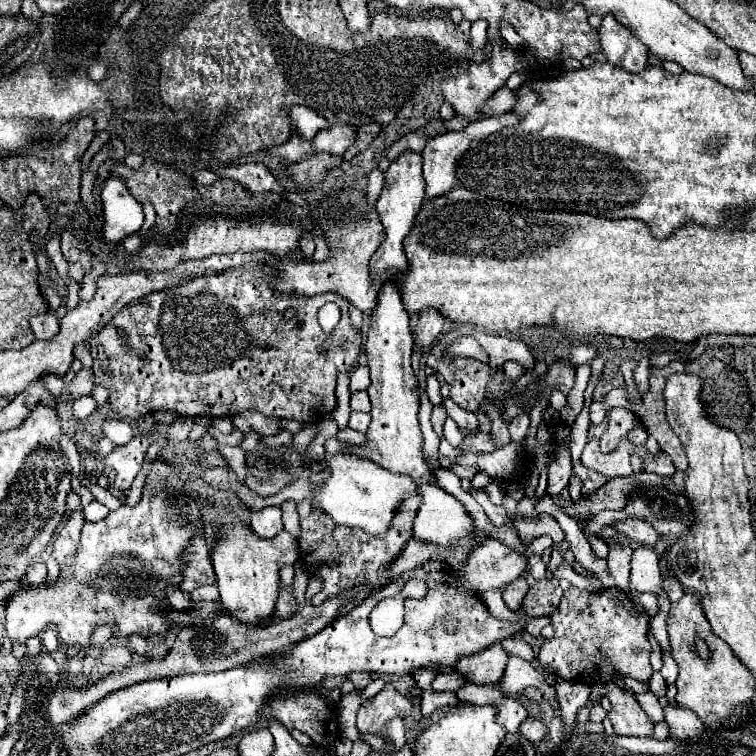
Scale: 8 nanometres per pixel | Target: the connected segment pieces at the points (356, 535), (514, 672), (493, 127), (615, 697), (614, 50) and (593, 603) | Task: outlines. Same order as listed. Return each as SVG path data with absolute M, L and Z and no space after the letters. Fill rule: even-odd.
M419 498L405 500L401 508L397 510L389 530L383 536L369 536L359 528L345 528L337 526L327 514L313 508L309 518L301 520L301 538L299 538L299 550L301 550L301 562L307 568L307 572L323 578L323 588L319 594L311 598L311 602L317 606L325 602L329 596L335 596L347 588L357 588L357 596L353 596L353 602L361 602L369 592L381 588L387 584L387 572L385 566L399 556L405 542L411 538L413 528L413 516L419 508Z
M509 656L509 662L507 662L504 676L499 682L499 688L505 694L517 694L519 690L525 690L529 686L537 686L543 692L545 700L549 700L549 704L553 708L557 708L555 688L547 682L545 674L541 674L531 662L525 662L519 656Z
M505 112L501 116L489 116L489 118L481 118L481 120L475 120L471 122L465 130L461 132L447 132L447 134L441 134L441 136L435 136L427 142L427 146L423 148L423 178L425 178L425 202L429 200L435 200L437 196L443 196L445 192L451 192L457 184L457 162L461 160L461 156L469 150L469 144L473 140L485 140L489 134L493 132L499 132L501 128L507 128L507 126L513 126L513 124L519 124L519 116L515 112Z
M612 681L606 684L606 696L611 700L611 710L607 718L613 724L615 734L621 736L653 736L653 722L639 706L635 694L626 687Z
M607 14L603 18L599 26L599 38L609 64L631 74L639 74L645 68L649 48L645 48L645 44L641 44L641 40L637 40L629 28L617 22L613 14Z
M571 586L551 614L551 624L555 636L539 650L539 662L543 668L549 668L563 678L577 678L587 668L599 668L601 662L607 660L615 672L627 674L639 682L649 682L653 674L649 664L651 644L647 640L649 618L637 612L635 604L623 590L611 588L593 594Z

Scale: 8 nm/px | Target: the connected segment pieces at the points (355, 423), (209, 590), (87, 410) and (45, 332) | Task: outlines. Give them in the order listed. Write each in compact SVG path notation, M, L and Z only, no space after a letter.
M351 412L349 428L359 430L359 432L367 432L367 428L369 428L369 420L371 420L371 416L365 414L365 412Z
M203 584L201 588L195 588L191 592L191 600L199 602L199 600L207 600L207 602L215 602L219 598L217 594L217 584Z
M89 394L89 396L79 396L75 402L73 402L73 414L75 414L75 418L87 418L93 410L95 410L95 400L93 400L93 396Z
M55 310L37 314L35 318L31 318L31 330L35 334L35 338L39 340L49 340L59 332L59 318Z

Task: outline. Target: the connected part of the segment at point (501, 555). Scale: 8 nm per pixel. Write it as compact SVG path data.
M489 538L471 550L467 562L457 570L457 578L461 588L481 596L485 590L501 588L519 578L525 566L525 556L513 552L499 540Z

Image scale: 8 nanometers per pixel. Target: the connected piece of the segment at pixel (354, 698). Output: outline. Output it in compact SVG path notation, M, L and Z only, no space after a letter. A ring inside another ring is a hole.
M371 678L371 682L367 684L367 688L353 690L353 692L341 696L341 702L337 705L337 714L342 736L345 736L345 738L352 742L360 740L359 730L355 726L355 714L357 714L359 706L365 700L369 700L373 694L377 694L383 686L385 686L385 680L383 678Z

